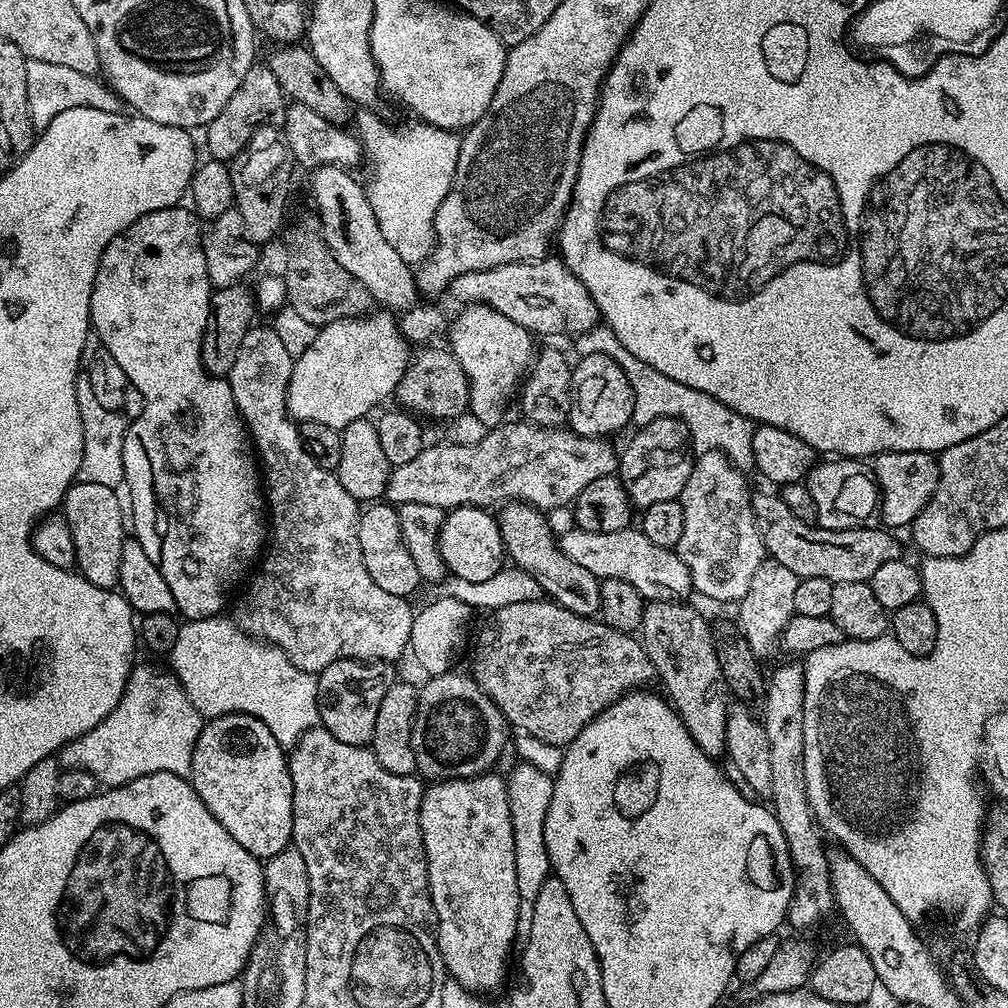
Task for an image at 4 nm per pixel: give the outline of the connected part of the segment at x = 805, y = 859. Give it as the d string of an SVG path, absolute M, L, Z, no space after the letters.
M803 663L780 664L767 677L762 705L764 716L762 723L766 730L766 742L770 742L770 807L778 818L778 826L782 826L782 838L786 838L786 846L792 859L792 869L796 872L796 885L792 891L792 901L788 907L787 923L796 928L812 928L820 924L828 915L833 915L832 883L828 869L828 855L822 841L822 833L806 794L806 770L804 769L804 666Z

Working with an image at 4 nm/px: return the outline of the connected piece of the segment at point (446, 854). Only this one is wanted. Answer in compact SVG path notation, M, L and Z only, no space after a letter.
M495 771L485 772L483 776L471 776L465 780L441 780L425 787L422 806L420 807L420 825L428 863L428 893L432 895L432 905L436 911L436 945L444 963L444 971L473 994L492 992L504 980L508 972L508 955L512 952L512 943L518 940L518 874L514 866L514 830L510 818L510 802L508 801L508 782L503 775L496 776Z

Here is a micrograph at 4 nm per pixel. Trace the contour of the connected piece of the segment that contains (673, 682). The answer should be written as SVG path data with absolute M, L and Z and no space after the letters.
M675 600L651 601L644 609L642 643L655 668L655 675L664 683L663 691L667 699L676 709L690 738L694 738L694 742L707 756L720 758L726 752L729 697L720 696L722 681L714 632L708 629L707 622L690 605Z

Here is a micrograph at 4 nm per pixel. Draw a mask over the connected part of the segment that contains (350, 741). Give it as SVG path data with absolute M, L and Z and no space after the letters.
M339 660L330 662L316 676L316 685L318 686L318 714L320 715L320 724L338 742L346 742L346 746L358 746L359 748L371 745L372 735L374 734L374 721L378 719L378 706L382 706L382 697L386 695L386 690L390 690L392 684L397 683L398 676L391 663L376 662L368 663L359 660Z

